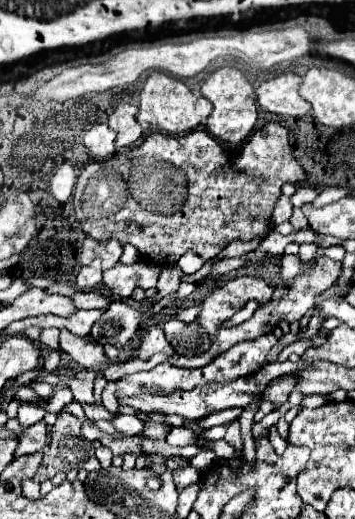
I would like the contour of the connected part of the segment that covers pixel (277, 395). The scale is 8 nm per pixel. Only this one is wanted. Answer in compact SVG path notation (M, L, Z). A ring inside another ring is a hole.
M283 375L283 377L271 381L265 387L261 399L263 401L269 401L271 405L275 405L275 409L279 409L283 403L287 403L287 399L289 399L289 395L291 395L291 391L293 391L293 387L295 387L297 381L299 379L293 377L293 375Z

